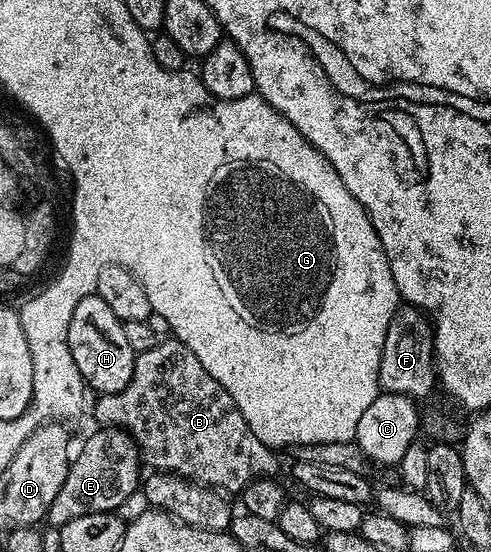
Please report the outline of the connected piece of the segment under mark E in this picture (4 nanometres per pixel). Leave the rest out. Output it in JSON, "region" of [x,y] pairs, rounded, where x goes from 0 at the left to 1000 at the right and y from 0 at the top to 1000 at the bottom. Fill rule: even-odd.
{"region":[[[202,774],[169,804],[159,826],[141,842],[134,873],[98,922],[94,942],[110,957],[132,953],[143,942],[191,928],[242,926],[261,899],[285,884],[289,873],[289,819],[261,781],[244,774]]]}

